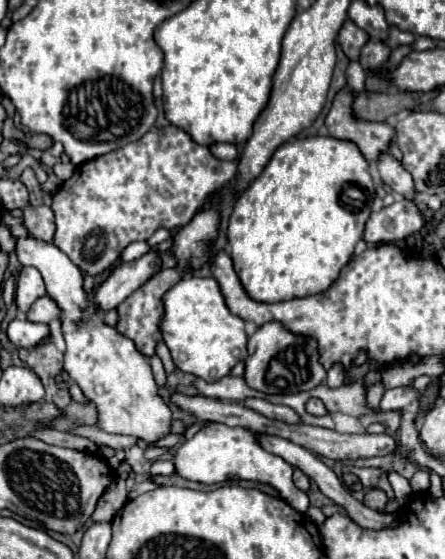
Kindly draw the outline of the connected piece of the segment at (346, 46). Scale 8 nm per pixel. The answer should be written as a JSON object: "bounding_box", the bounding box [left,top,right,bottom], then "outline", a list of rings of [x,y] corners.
{"bounding_box":[337,21,369,59],"outline":[[[347,21],[345,25],[343,25],[343,29],[339,31],[339,37],[337,37],[337,41],[341,43],[341,47],[343,47],[343,53],[349,57],[349,59],[359,59],[359,53],[361,53],[361,49],[369,40],[369,36],[364,31],[361,31],[355,23],[351,23],[351,21]]]}

